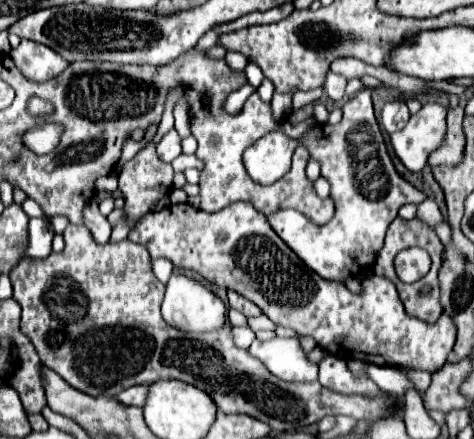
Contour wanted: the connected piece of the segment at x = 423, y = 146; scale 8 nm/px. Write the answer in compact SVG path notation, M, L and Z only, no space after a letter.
M424 104L404 130L390 136L394 154L410 172L420 172L432 150L442 144L446 132L446 108L440 104Z

